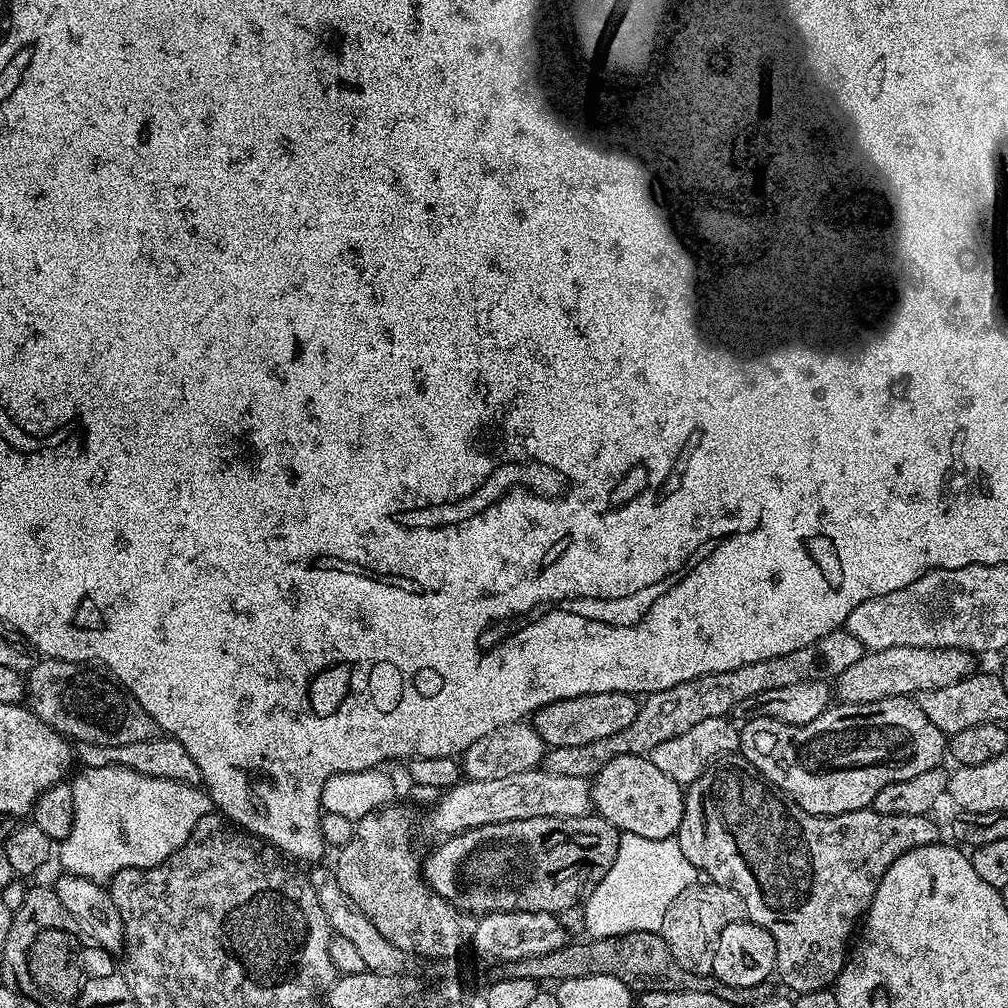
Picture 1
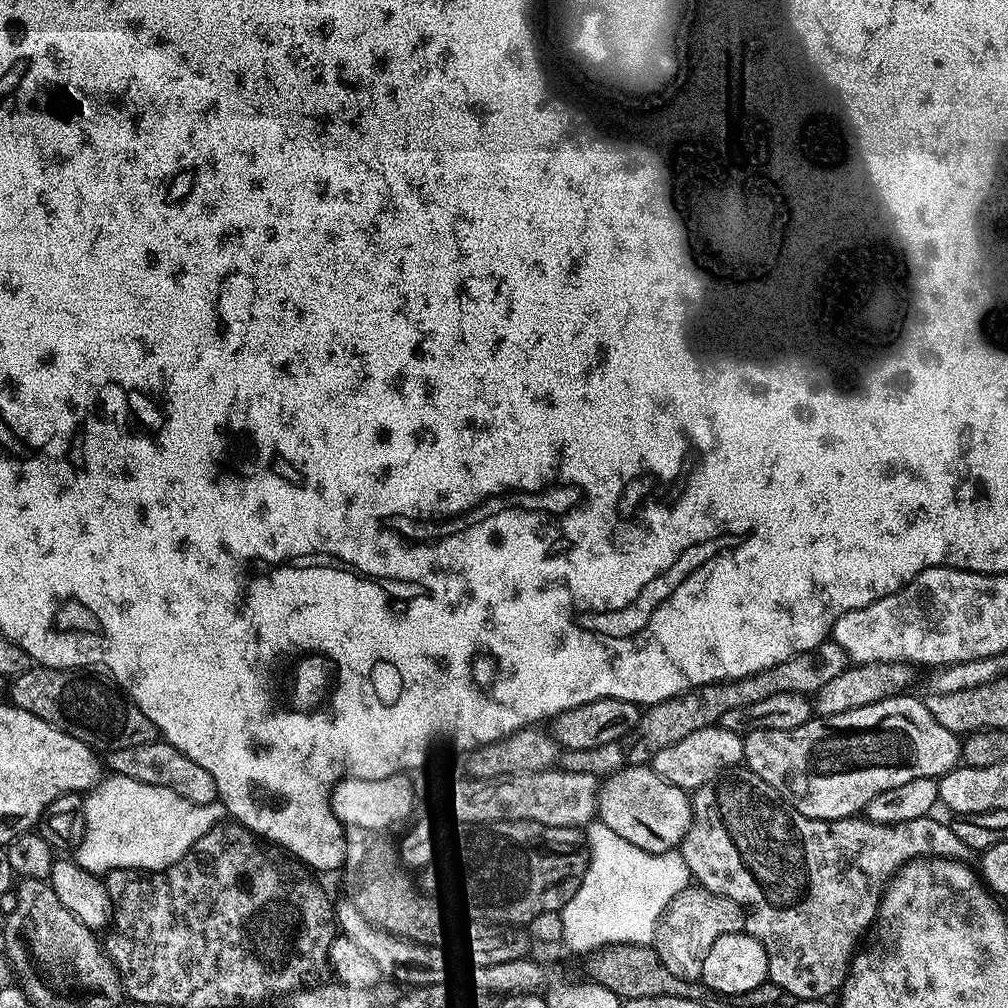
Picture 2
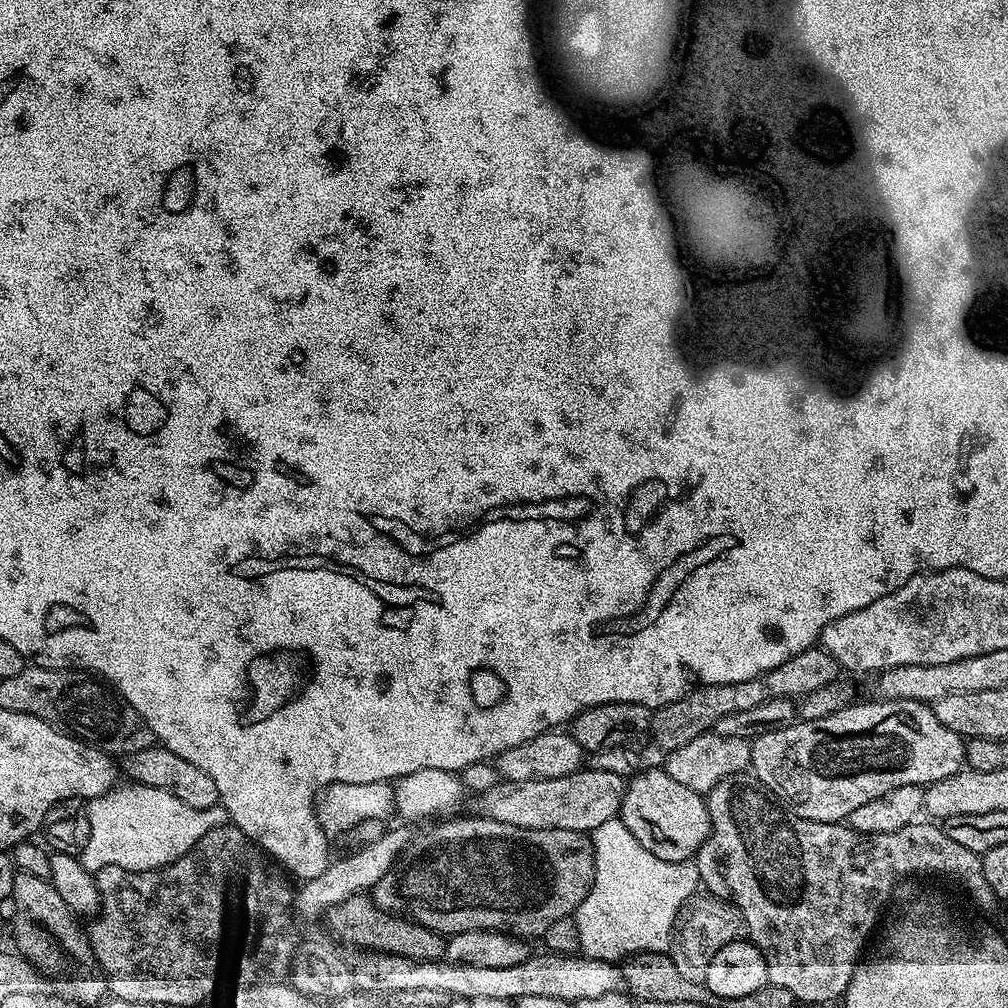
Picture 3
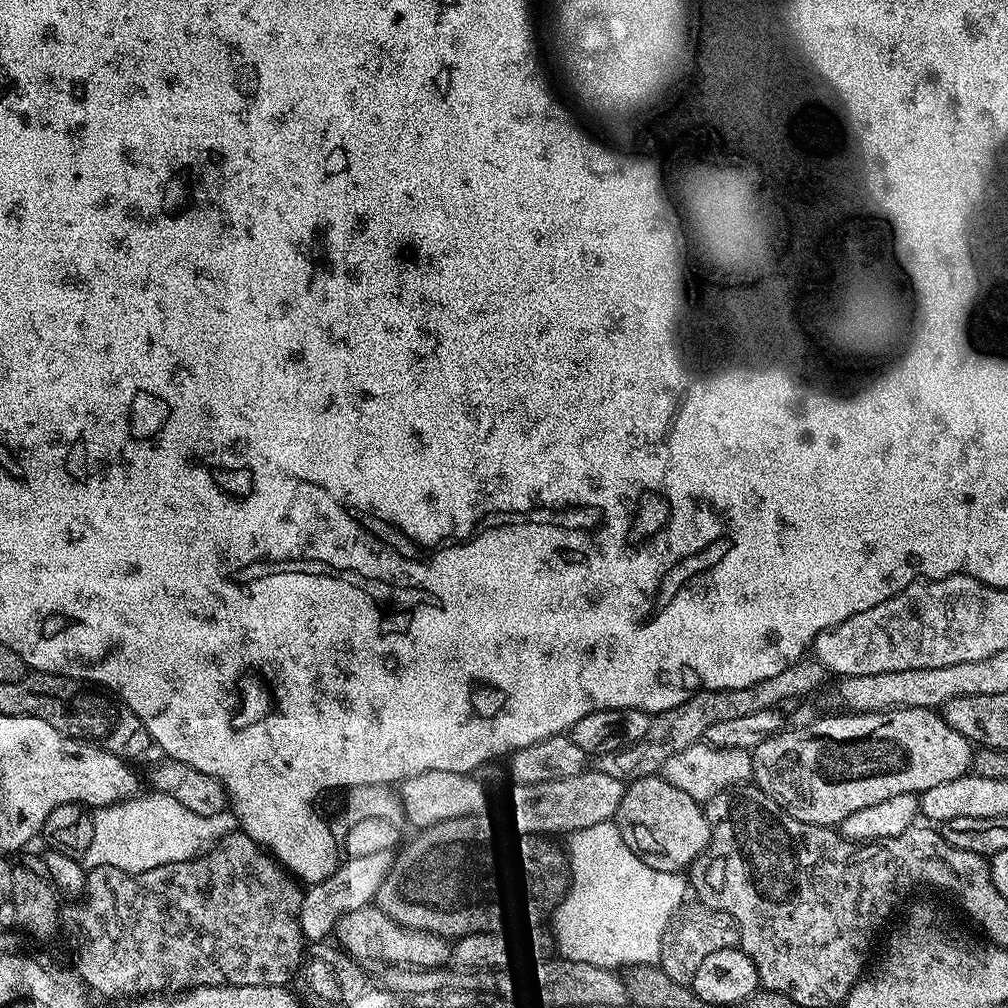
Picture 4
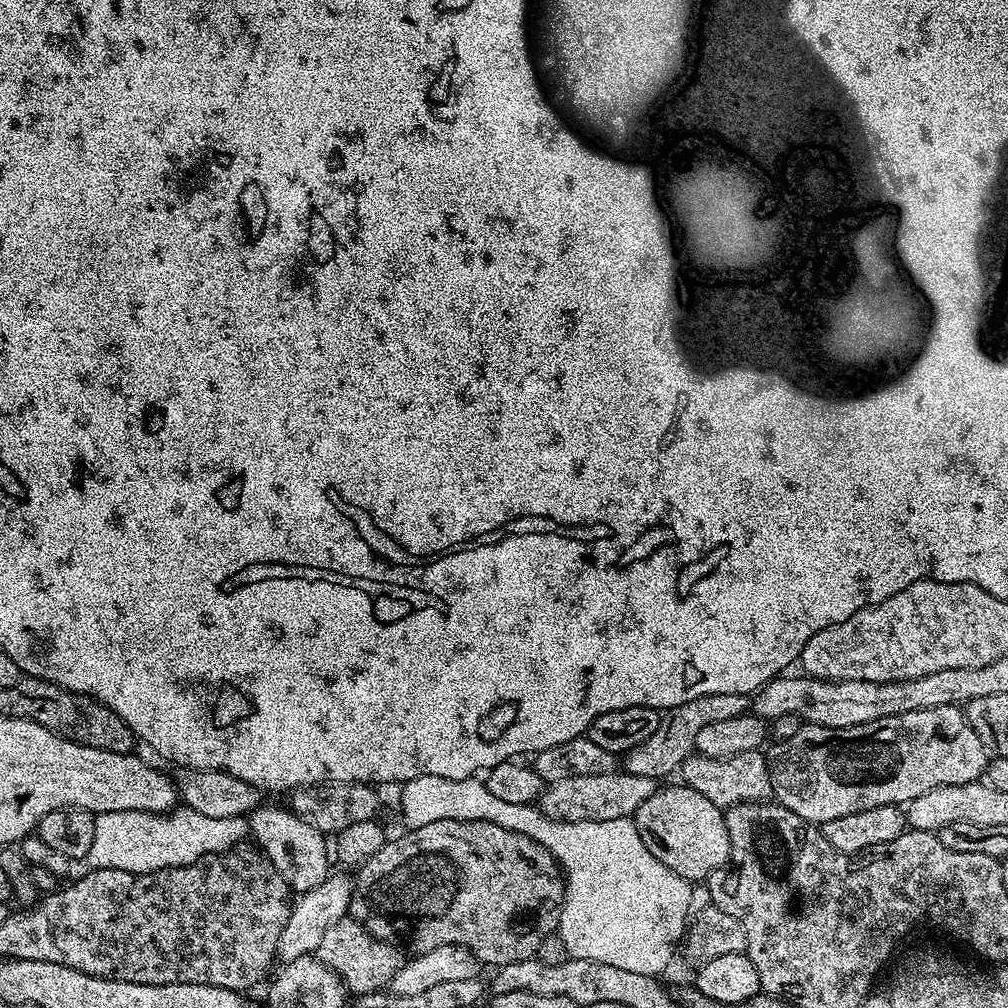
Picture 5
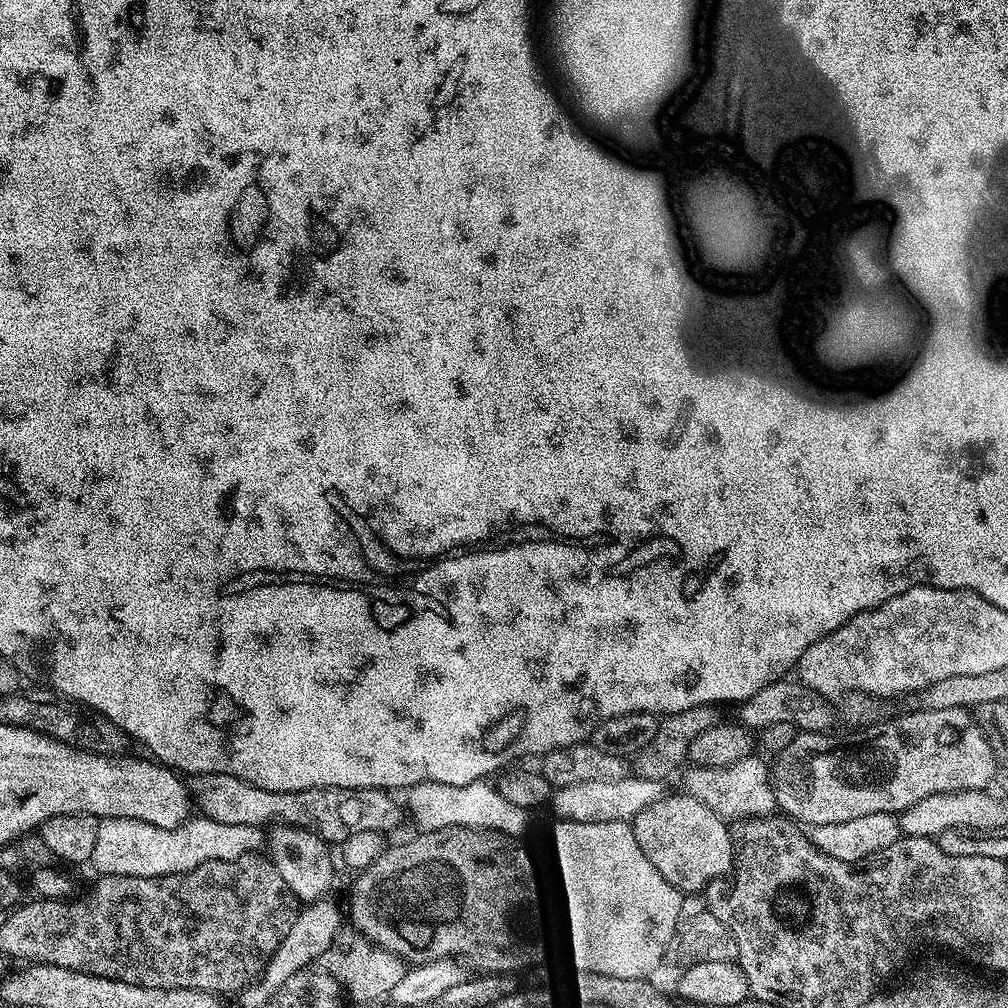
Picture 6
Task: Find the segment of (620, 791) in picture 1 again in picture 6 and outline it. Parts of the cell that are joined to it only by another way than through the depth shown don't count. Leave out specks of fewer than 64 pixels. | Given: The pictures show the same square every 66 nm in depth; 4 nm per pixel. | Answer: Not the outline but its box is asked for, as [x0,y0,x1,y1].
[631,794,733,893]

